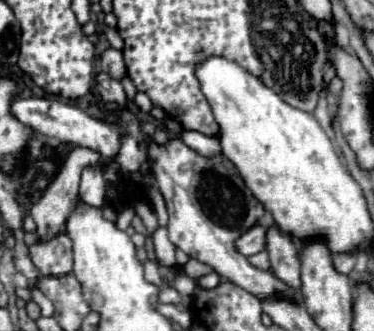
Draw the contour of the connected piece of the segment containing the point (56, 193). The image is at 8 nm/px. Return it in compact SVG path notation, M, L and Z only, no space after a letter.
M73 147L71 153L67 155L59 175L53 179L53 183L47 187L47 191L39 197L39 201L31 207L31 215L37 223L37 237L47 241L47 239L53 239L55 235L59 235L65 227L65 221L67 217L71 215L73 211L73 205L75 205L75 199L77 199L77 191L79 191L79 177L81 177L81 171L85 165L97 165L97 163L105 163L107 159L101 157L97 151L91 151L91 149L83 149L83 147Z

